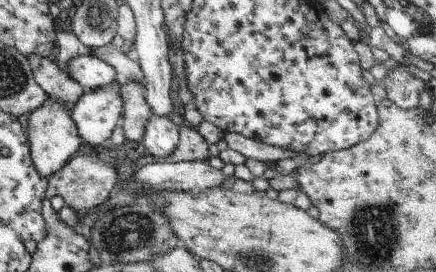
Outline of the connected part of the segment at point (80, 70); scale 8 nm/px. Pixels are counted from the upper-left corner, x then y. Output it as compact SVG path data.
M92 54L74 57L68 61L67 73L84 91L109 87L116 81L114 69Z

